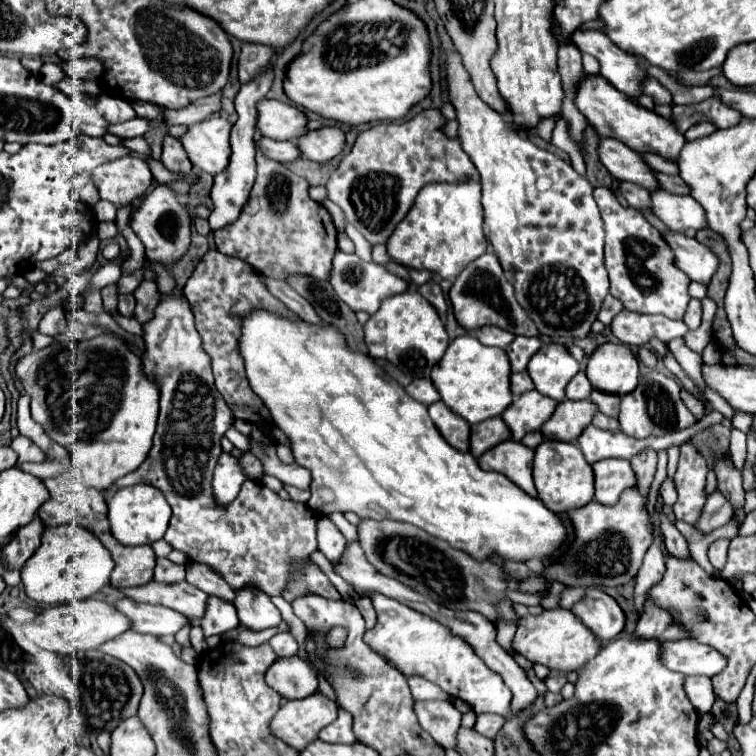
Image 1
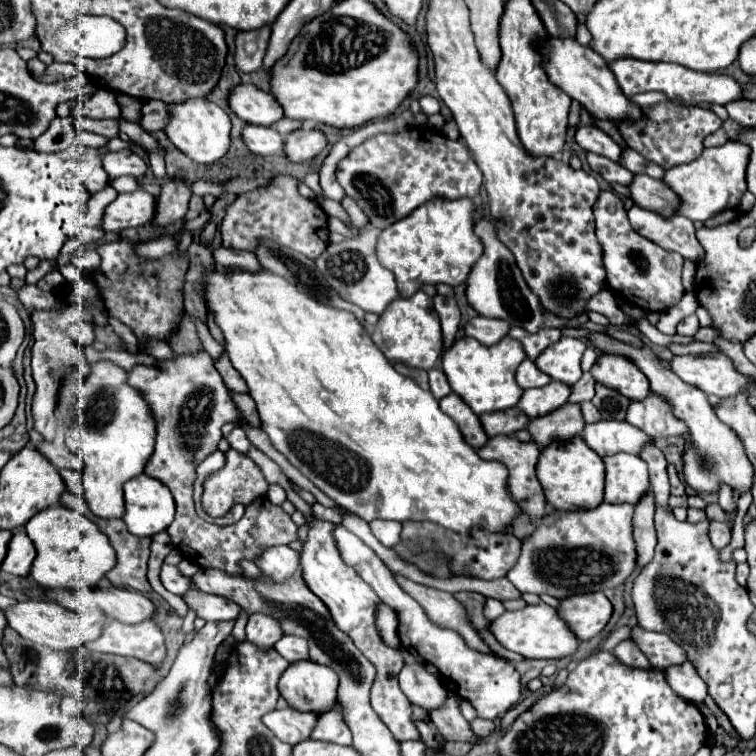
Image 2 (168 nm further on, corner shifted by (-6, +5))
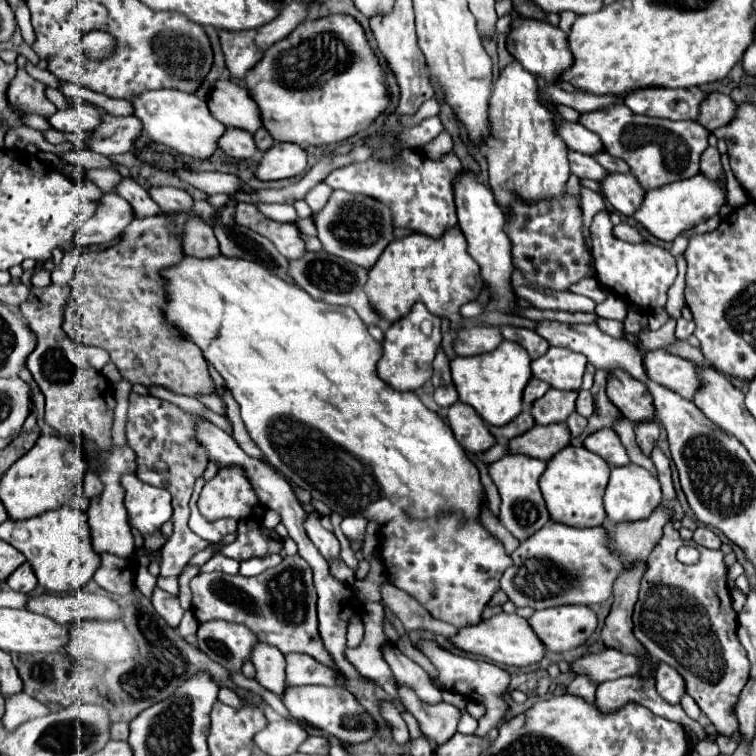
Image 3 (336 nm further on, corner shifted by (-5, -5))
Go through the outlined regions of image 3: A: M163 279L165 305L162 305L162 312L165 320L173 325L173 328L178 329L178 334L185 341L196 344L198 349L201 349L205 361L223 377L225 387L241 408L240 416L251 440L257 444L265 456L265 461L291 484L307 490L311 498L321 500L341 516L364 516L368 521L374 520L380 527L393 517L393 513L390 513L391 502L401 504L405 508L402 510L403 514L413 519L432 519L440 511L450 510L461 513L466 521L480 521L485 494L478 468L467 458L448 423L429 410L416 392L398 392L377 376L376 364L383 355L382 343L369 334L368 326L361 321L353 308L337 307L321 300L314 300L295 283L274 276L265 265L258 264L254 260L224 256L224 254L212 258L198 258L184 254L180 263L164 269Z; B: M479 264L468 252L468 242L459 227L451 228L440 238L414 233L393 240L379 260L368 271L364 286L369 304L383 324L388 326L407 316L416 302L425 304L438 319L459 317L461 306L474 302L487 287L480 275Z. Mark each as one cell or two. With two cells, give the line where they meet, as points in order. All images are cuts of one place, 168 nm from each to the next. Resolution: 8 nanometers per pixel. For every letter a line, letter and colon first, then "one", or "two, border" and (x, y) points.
A: one
B: one

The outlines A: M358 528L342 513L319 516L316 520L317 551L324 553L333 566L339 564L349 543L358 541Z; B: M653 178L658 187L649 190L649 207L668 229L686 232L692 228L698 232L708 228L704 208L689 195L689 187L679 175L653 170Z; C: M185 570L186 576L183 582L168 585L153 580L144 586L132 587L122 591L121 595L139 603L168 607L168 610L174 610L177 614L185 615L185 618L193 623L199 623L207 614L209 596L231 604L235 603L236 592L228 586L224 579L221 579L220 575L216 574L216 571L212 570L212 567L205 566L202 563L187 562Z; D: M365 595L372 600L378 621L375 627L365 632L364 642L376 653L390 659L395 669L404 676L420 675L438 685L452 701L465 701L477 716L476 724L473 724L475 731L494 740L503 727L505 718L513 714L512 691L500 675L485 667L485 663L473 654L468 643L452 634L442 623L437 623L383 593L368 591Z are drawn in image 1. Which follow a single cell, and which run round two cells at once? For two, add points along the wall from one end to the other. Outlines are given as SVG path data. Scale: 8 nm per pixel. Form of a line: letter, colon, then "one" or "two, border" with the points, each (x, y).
A: two, border (328, 516), (339, 529), (347, 543)
B: two, border (658, 187), (669, 192), (688, 195)
C: two, border (184, 580), (197, 588), (209, 595)
D: two, border (477, 716), (480, 713), (492, 712), (500, 714), (504, 718)

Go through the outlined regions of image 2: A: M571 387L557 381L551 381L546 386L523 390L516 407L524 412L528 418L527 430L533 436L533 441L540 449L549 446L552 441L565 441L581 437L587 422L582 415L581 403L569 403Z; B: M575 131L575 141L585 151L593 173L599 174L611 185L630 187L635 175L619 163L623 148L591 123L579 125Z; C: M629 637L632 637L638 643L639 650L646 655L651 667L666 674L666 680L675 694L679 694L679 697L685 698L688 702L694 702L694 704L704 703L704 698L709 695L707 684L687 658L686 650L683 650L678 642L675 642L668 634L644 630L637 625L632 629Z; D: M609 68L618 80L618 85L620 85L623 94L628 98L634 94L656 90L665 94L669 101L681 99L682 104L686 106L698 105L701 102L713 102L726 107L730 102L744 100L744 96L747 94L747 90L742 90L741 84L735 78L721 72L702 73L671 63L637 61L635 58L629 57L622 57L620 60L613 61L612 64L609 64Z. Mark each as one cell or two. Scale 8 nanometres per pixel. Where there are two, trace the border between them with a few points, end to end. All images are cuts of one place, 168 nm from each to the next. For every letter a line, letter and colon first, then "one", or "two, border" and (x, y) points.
A: two, border (568, 403), (566, 402), (556, 409), (534, 417), (531, 420)
B: two, border (586, 154), (589, 151), (598, 153), (618, 163)
C: two, border (689, 661), (669, 665), (662, 670)
D: one

